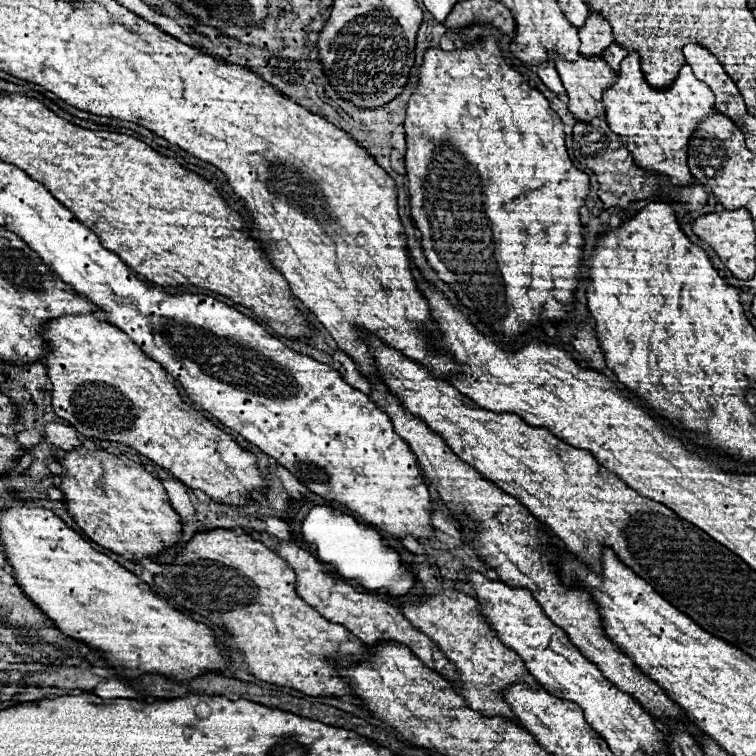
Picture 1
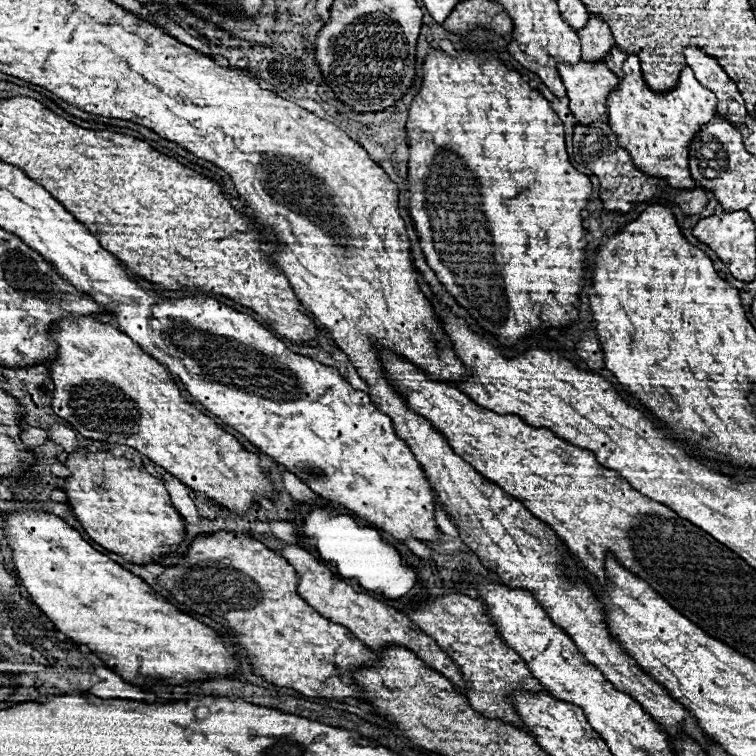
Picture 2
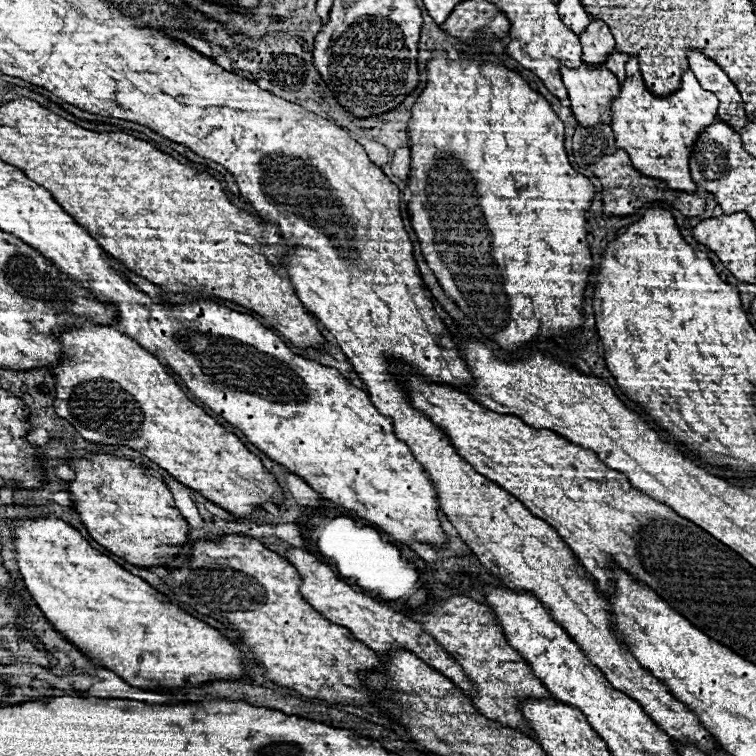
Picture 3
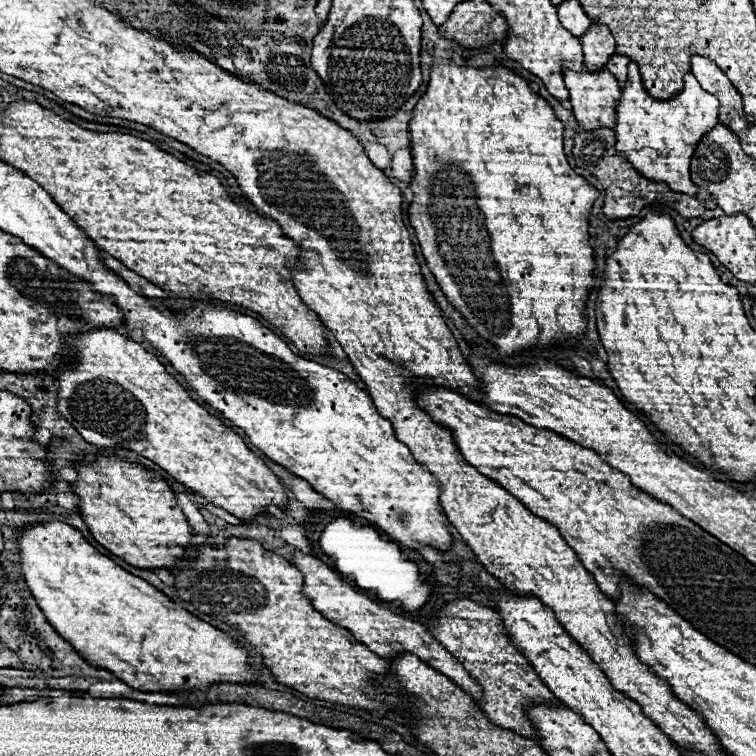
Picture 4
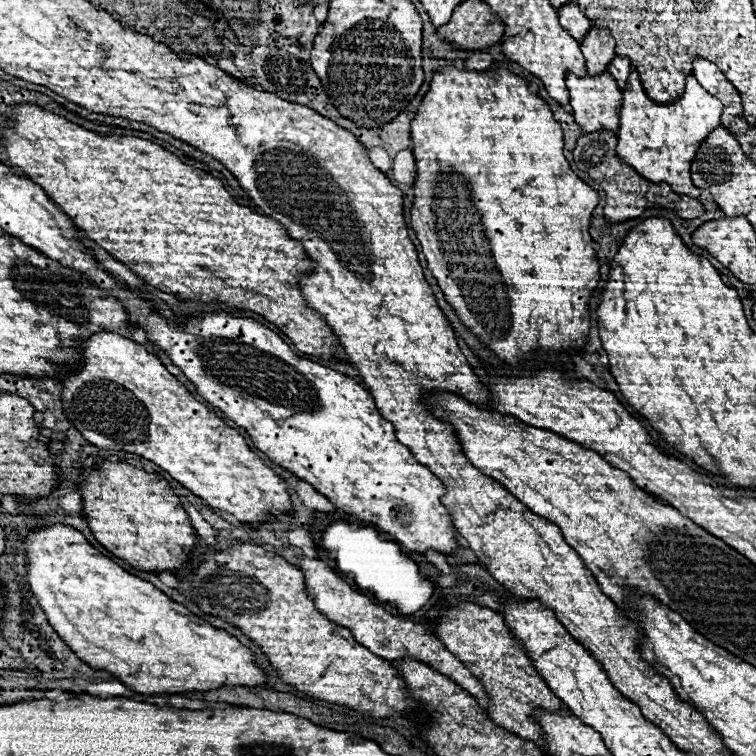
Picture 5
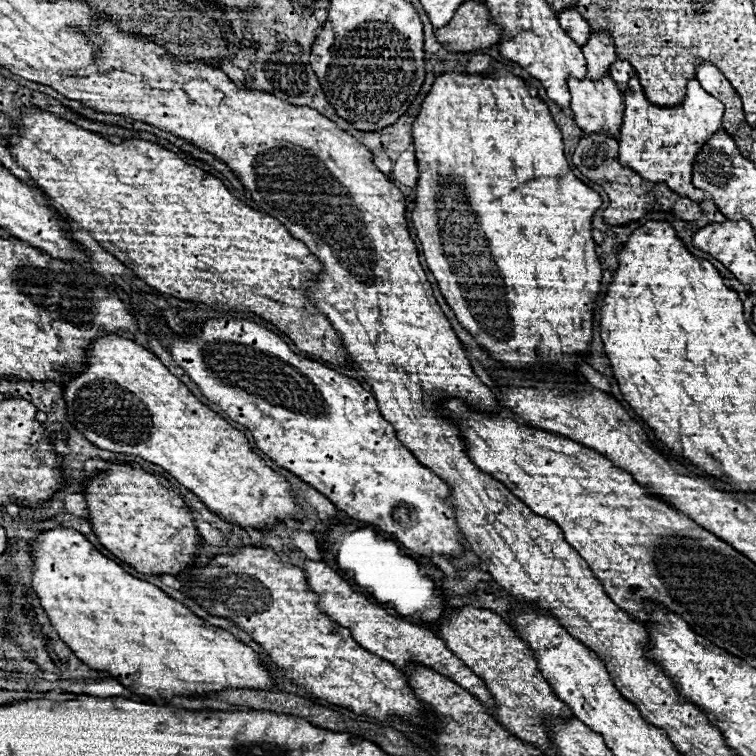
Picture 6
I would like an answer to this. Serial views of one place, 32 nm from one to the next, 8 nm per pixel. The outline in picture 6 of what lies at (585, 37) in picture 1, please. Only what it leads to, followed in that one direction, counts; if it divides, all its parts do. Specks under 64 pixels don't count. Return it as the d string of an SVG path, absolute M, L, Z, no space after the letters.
M592 32L586 44L582 46L582 52L586 56L588 66L588 78L598 80L608 74L608 68L616 60L614 52L614 40L608 32Z

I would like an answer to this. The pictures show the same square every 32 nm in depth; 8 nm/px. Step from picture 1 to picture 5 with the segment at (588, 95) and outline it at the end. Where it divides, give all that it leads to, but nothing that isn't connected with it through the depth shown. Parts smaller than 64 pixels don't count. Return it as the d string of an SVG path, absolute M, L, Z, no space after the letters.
M608 72L600 76L566 76L570 90L570 104L574 118L584 132L618 130L618 110L622 104L622 90Z

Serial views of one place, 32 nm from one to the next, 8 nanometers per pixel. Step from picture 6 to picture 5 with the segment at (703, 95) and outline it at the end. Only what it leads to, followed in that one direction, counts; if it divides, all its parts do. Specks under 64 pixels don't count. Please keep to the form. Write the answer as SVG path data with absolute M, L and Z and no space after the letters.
M632 66L622 96L616 152L646 180L666 182L674 192L698 198L702 190L690 182L690 162L702 140L714 128L720 126L720 114L722 114L720 100L708 94L692 74L686 78L686 90L676 102L658 104L648 98L648 94L640 84L638 72Z

